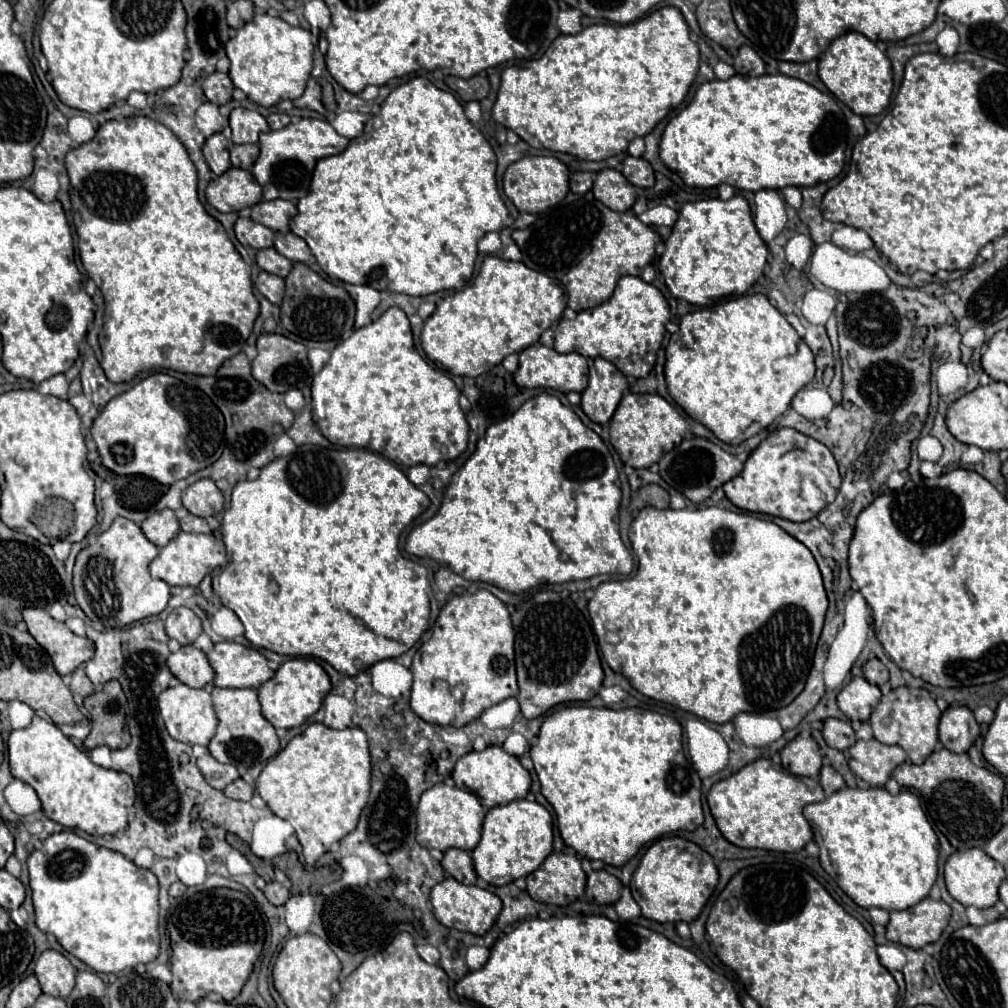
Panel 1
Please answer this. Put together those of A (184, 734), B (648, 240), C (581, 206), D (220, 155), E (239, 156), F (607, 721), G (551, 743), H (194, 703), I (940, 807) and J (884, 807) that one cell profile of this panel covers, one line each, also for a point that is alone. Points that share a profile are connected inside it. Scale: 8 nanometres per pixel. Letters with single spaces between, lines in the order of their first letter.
A H
B C
D
E
F G
I
J

